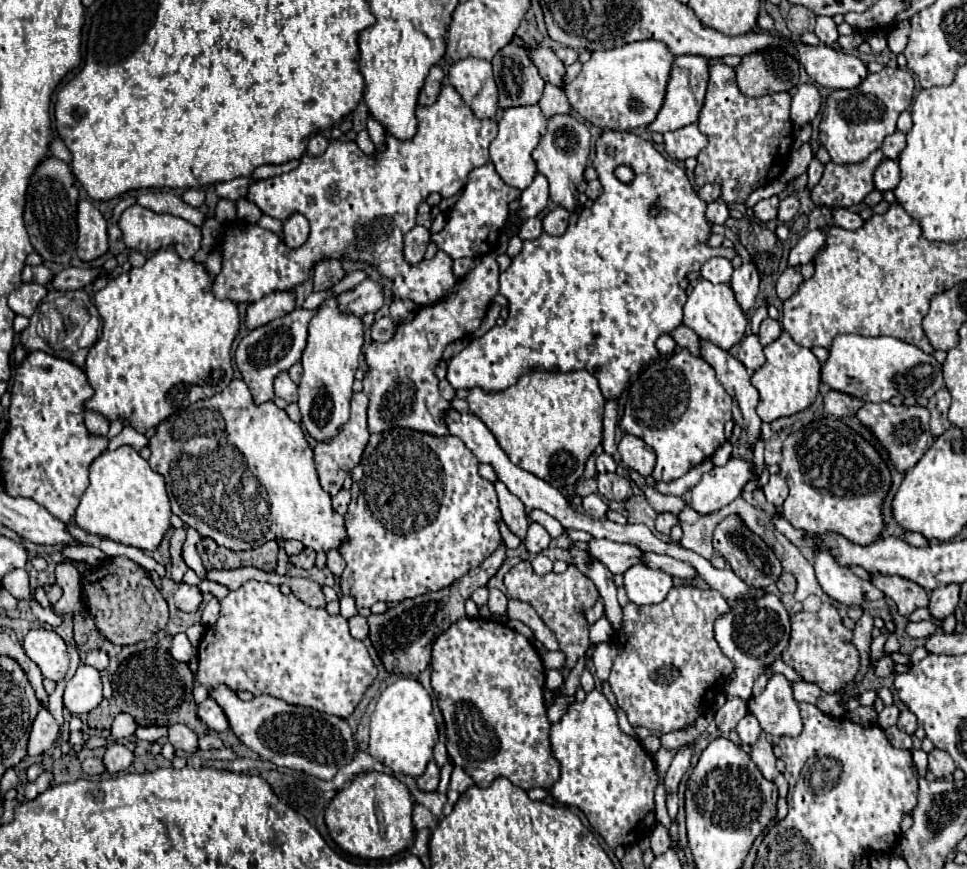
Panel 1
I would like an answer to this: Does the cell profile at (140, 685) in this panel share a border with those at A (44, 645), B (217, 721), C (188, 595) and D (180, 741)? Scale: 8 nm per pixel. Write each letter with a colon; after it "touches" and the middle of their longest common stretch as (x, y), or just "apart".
A: apart
B: touches (200, 718)
C: apart
D: touches (186, 725)

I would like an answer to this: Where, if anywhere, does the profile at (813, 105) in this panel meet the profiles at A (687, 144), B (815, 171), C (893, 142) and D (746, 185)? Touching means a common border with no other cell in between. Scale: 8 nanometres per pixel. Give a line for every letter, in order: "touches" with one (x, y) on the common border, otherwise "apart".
A: apart
B: apart
C: apart
D: touches (789, 114)

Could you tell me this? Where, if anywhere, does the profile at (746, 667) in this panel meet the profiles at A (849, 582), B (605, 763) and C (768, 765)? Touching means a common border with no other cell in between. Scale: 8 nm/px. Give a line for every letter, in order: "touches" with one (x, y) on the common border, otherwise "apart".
A: apart
B: apart
C: apart

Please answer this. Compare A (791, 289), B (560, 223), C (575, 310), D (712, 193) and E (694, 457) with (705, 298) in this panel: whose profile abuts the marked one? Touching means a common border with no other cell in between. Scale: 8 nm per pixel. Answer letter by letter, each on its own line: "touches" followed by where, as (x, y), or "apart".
A: apart
B: apart
C: touches (683, 306)
D: apart
E: apart

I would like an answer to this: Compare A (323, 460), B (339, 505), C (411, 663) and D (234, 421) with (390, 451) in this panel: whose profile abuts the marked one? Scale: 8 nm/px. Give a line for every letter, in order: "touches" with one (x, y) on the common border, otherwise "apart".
A: touches (361, 455)
B: touches (349, 502)
C: touches (452, 582)
D: touches (341, 545)

